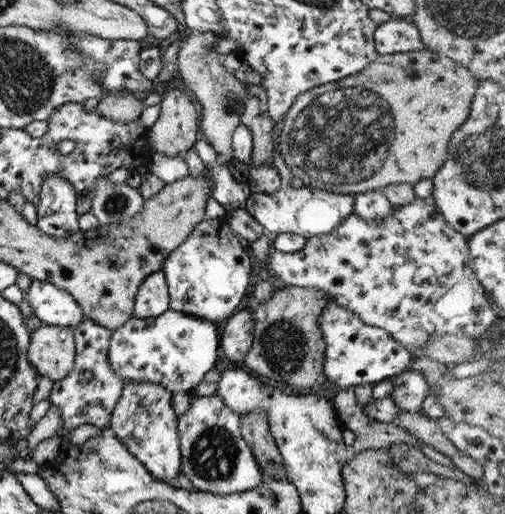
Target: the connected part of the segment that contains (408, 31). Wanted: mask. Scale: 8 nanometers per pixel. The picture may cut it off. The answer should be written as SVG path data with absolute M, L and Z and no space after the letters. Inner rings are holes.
M395 17L378 26L374 32L374 43L380 55L427 48L420 38L418 29L411 24L410 19Z

